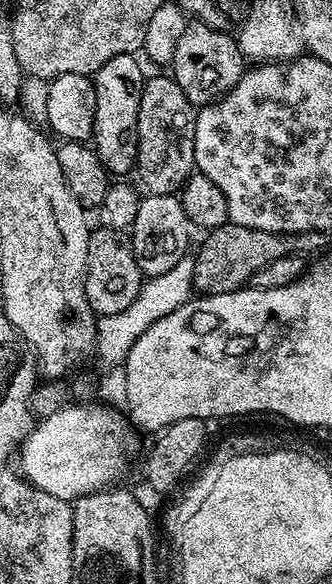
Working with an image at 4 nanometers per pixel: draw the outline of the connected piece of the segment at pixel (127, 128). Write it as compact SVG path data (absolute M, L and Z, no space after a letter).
M118 55L113 61L105 61L101 69L95 72L93 80L96 89L96 115L93 146L99 159L107 166L108 172L115 177L127 177L136 170L138 161L138 110L141 108L141 97L145 74L135 55Z

